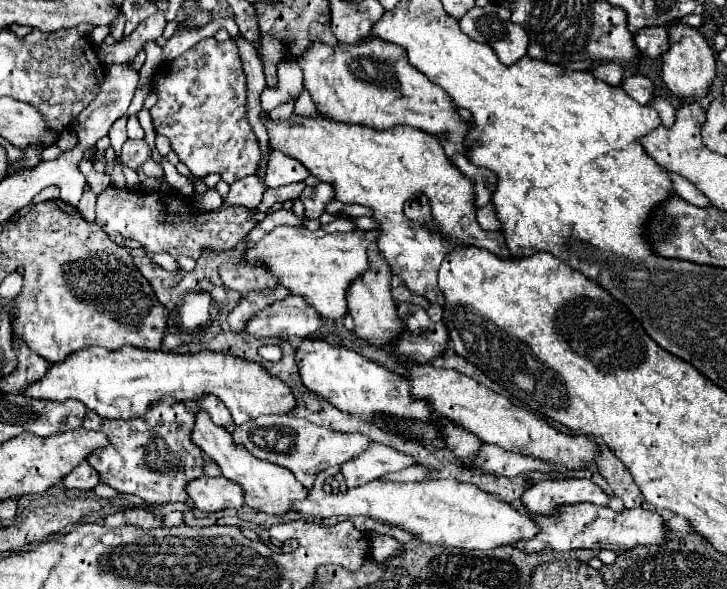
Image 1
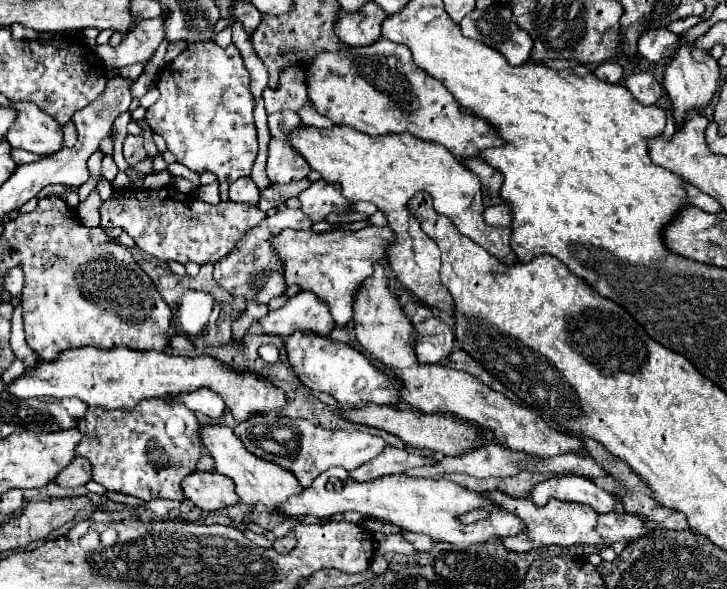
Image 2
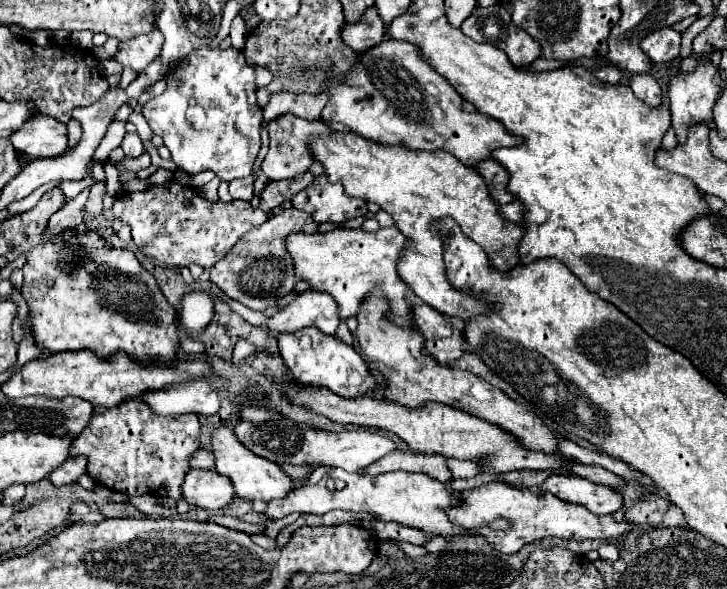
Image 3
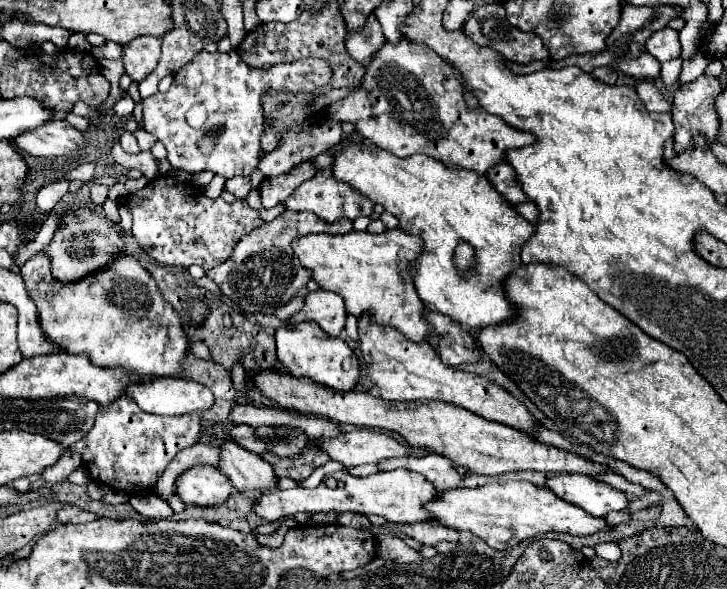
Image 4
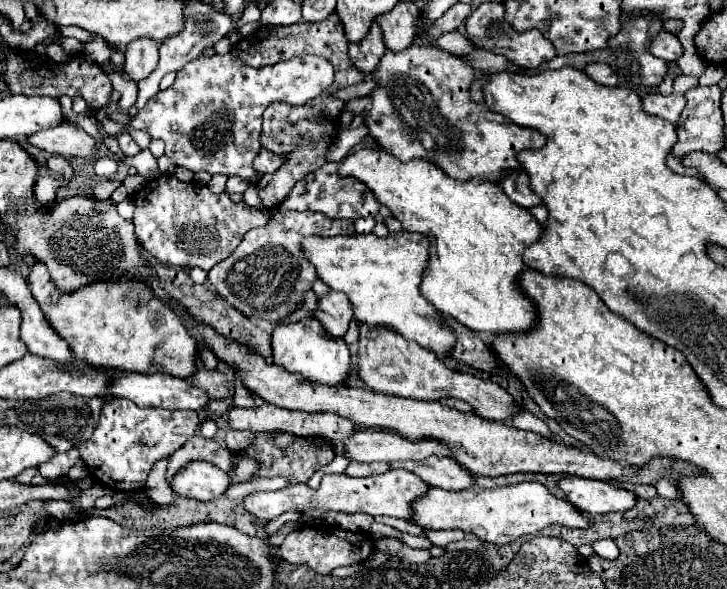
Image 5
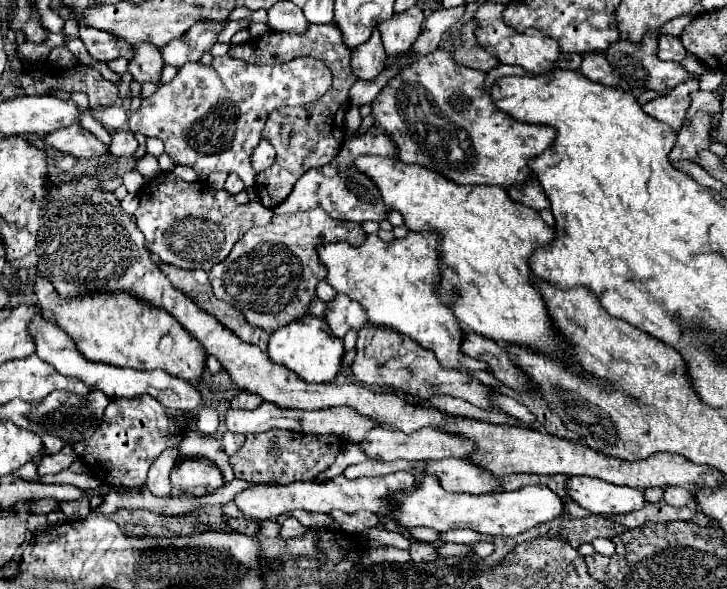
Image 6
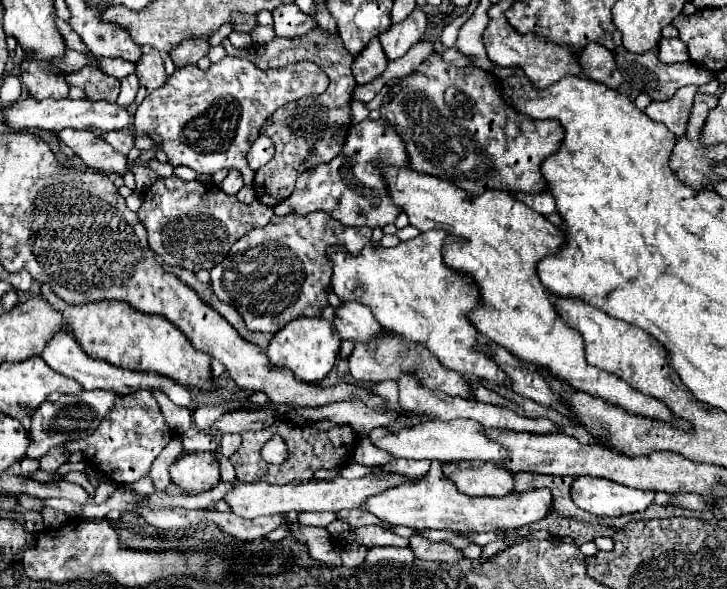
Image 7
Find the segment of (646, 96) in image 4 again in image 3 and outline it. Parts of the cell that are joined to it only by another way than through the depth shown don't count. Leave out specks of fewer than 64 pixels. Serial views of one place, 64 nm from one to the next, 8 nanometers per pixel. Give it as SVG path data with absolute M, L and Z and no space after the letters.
M634 74L630 78L630 88L636 94L636 98L640 98L650 108L658 108L662 104L660 86L650 74Z

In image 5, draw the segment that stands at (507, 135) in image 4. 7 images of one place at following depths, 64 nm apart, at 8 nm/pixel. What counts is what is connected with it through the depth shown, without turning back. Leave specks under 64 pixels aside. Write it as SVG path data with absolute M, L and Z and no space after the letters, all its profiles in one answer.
M414 42L400 52L386 50L386 54L376 64L376 70L372 72L372 80L376 80L374 92L362 100L344 102L344 112L362 116L364 126L368 128L368 136L372 136L386 152L394 154L402 162L414 158L426 158L456 180L484 178L496 182L504 176L504 170L520 168L516 160L516 154L520 150L542 148L544 136L538 130L512 124L510 120L506 120L506 116L492 112L486 104L472 102L468 88L474 78L476 78L474 68L470 68L456 56L440 48L434 48L430 44Z

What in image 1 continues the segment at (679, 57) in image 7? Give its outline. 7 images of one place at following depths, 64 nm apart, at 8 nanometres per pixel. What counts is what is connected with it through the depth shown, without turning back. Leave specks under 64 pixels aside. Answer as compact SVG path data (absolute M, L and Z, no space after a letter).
M652 26L652 28L642 28L634 36L636 48L646 54L648 58L660 58L668 50L668 30L662 26Z

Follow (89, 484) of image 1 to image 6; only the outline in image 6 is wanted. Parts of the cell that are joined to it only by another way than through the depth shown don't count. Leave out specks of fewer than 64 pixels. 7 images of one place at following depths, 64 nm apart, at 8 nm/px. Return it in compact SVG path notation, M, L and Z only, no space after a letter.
M64 446L64 450L60 450L58 454L48 454L40 460L38 464L38 474L44 476L44 474L56 474L60 470L66 470L78 456L74 454L72 446Z

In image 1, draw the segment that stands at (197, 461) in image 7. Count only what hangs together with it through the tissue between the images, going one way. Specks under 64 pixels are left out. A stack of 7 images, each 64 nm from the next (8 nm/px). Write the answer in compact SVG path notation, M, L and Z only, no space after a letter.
M200 476L192 480L188 484L188 496L194 500L194 506L206 514L244 506L244 490L240 488L240 484L230 482L224 476Z

